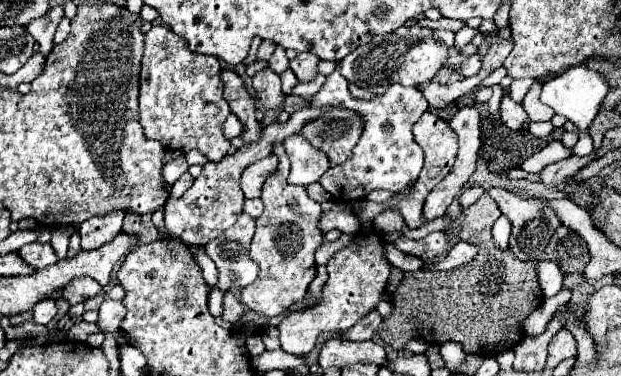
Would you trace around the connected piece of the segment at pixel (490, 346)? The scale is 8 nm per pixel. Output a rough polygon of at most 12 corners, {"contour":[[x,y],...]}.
{"contour":[[485,192],[456,218],[478,246],[446,272],[404,272],[378,334],[452,340],[490,358],[540,308],[536,262],[492,244]]}

